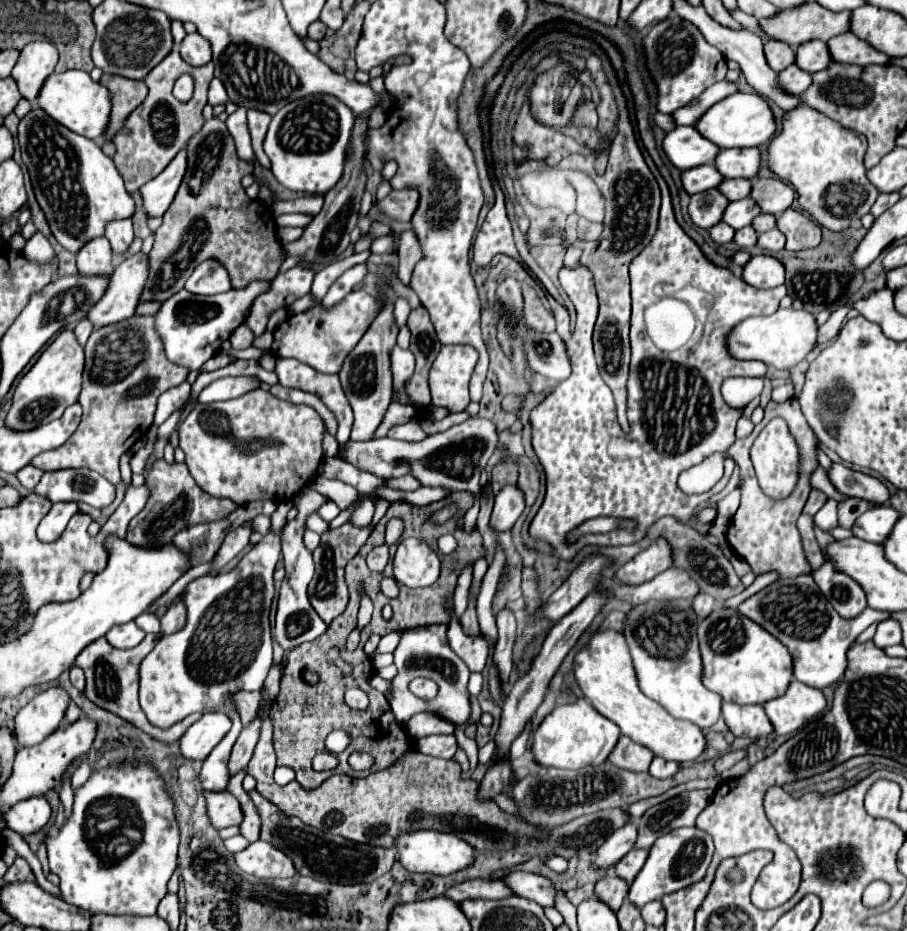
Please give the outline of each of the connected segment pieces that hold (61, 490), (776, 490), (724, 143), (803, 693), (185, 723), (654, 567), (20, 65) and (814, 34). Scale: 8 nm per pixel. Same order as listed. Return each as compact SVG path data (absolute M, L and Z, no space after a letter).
M90 469L48 471L34 493L50 497L52 503L82 501L92 507L108 507L114 501L114 485Z
M772 419L752 445L752 463L762 491L774 499L788 497L798 481L798 445L782 419Z
M732 93L730 97L724 97L724 101L714 103L694 125L698 133L706 139L710 139L720 149L730 147L758 147L766 141L770 141L776 133L776 121L768 107L768 103L756 95L756 93Z
M792 681L784 695L766 701L764 711L778 735L794 735L826 709L822 691Z
M150 633L150 635L146 635L146 639L144 639L138 647L126 649L126 651L114 649L114 647L102 637L102 641L94 641L94 643L90 643L86 649L82 649L82 653L78 655L76 665L78 665L80 669L84 669L84 673L86 673L86 691L84 691L84 693L86 693L86 697L88 697L92 703L96 703L98 707L108 709L108 711L120 715L122 719L134 723L138 729L150 733L150 735L156 737L158 741L174 743L174 741L178 741L178 739L186 733L186 729L188 729L192 723L196 723L202 715L200 715L200 713L192 713L192 715L188 715L186 719L174 723L170 729L158 729L158 727L150 725L148 717L144 715L144 711L142 711L142 707L140 707L140 703L138 703L138 665L140 665L142 659L154 649L158 637L160 637L160 635L152 635L152 633Z
M656 539L648 549L640 551L632 561L622 565L616 571L618 581L624 581L626 585L640 585L662 571L672 567L672 547L666 539Z
M34 41L20 51L20 57L12 69L12 77L24 99L36 101L38 91L48 75L52 75L58 61L58 49L48 41Z
M808 1L806 5L798 5L796 9L785 9L772 18L761 19L759 23L768 39L778 39L778 41L784 41L792 47L798 47L800 43L806 43L812 39L828 41L840 33L846 33L850 29L850 11L834 13L834 11L820 7L814 1Z

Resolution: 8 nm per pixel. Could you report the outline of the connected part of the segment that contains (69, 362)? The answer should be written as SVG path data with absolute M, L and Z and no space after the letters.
M64 329L46 347L46 351L34 363L34 367L20 379L12 399L12 409L6 417L6 425L10 429L26 431L62 417L64 409L78 401L78 395L82 391L82 371L84 371L84 347L78 343L72 329Z

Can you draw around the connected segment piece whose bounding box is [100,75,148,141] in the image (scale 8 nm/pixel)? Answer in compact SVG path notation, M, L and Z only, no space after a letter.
M102 75L100 83L112 95L110 123L106 127L102 141L112 141L112 137L116 137L118 131L124 129L126 117L146 99L148 87L144 85L144 81L134 81L134 79L126 79L118 75Z

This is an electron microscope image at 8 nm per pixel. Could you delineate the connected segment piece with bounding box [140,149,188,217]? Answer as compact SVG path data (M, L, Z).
M182 149L158 177L154 177L152 181L140 187L144 207L150 217L162 217L166 213L170 203L174 201L178 185L182 183L186 165L188 165L188 157L186 157L186 149Z

